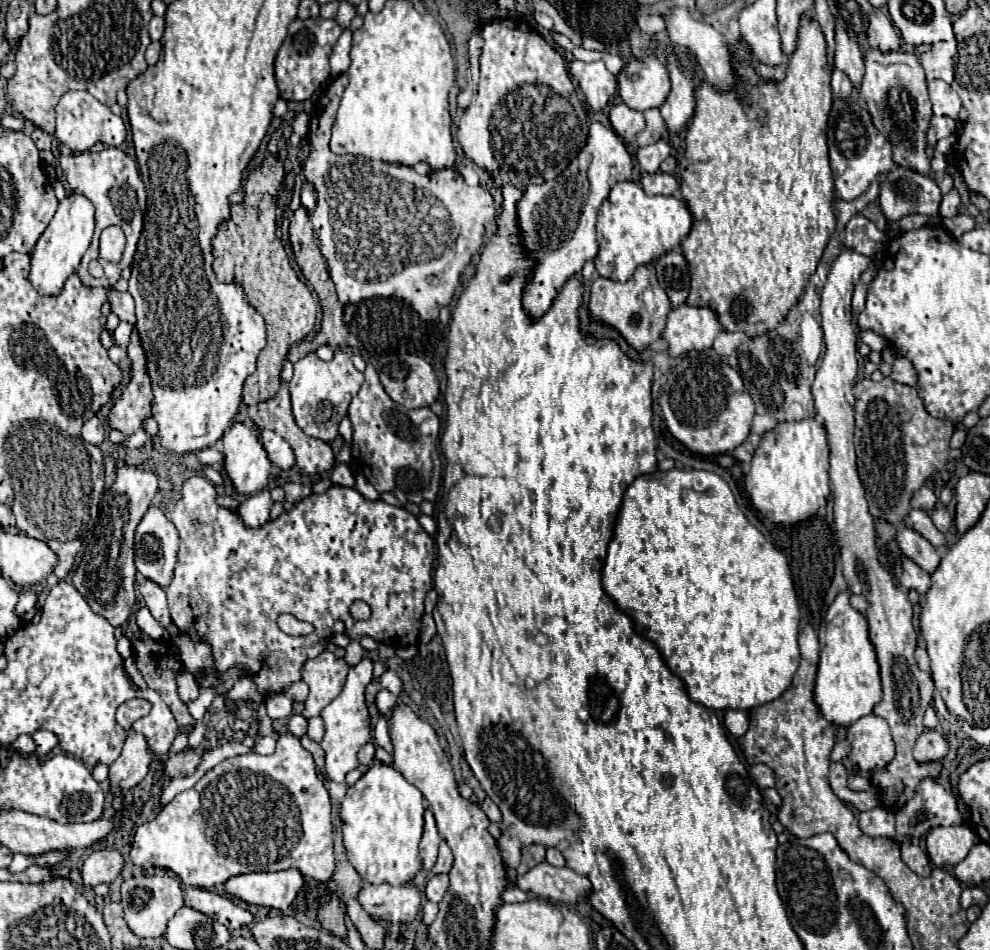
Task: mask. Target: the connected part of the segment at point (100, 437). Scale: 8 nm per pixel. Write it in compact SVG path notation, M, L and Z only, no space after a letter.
M92 417L92 419L88 419L84 423L84 427L82 427L82 439L86 443L92 443L92 445L100 445L104 441L104 427L98 421L98 417Z

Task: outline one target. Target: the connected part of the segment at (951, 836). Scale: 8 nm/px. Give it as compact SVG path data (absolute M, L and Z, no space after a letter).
M968 825L936 827L926 835L928 857L936 867L954 867L974 845L974 831Z

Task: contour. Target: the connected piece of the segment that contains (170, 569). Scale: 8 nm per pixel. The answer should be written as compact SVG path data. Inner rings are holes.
M150 507L136 529L134 551L136 551L138 573L150 581L156 581L160 587L168 587L172 581L172 573L174 573L176 557L178 557L178 547L180 547L180 537L176 533L176 527L172 525L172 521L166 519L166 515L162 513L160 507Z

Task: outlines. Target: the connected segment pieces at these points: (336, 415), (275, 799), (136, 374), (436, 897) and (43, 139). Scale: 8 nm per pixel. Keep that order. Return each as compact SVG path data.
M336 351L332 361L320 361L316 353L308 353L298 363L294 363L294 377L290 381L292 409L298 427L316 439L332 443L338 435L338 423L348 413L350 399L360 391L364 383L364 375L354 369L350 355L344 351Z
M284 733L278 737L272 755L246 753L224 759L214 769L206 771L192 789L178 793L154 821L136 829L130 859L144 871L162 867L178 875L184 885L202 889L214 889L240 873L284 869L298 869L304 877L330 881L334 873L330 797L316 775L312 755L300 745L298 737Z
M136 331L130 337L128 357L132 361L130 383L126 385L120 399L116 399L108 413L110 427L122 431L124 435L132 435L142 427L142 421L146 419L146 415L150 415L152 401L152 387L146 371L146 355Z
M434 875L434 877L426 883L424 895L426 895L428 901L438 903L438 901L444 897L446 889L448 889L448 875Z
M34 129L32 131L32 141L36 143L38 149L50 149L52 147L52 135L44 133L42 129Z

